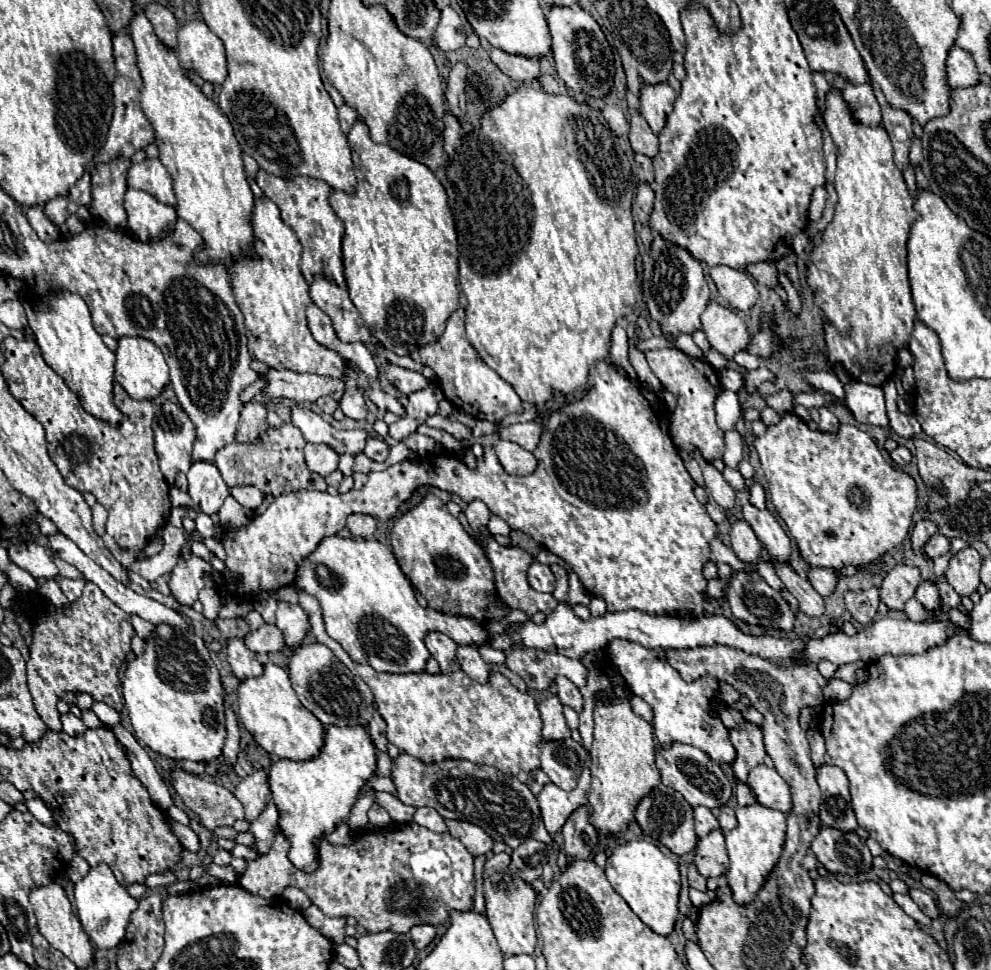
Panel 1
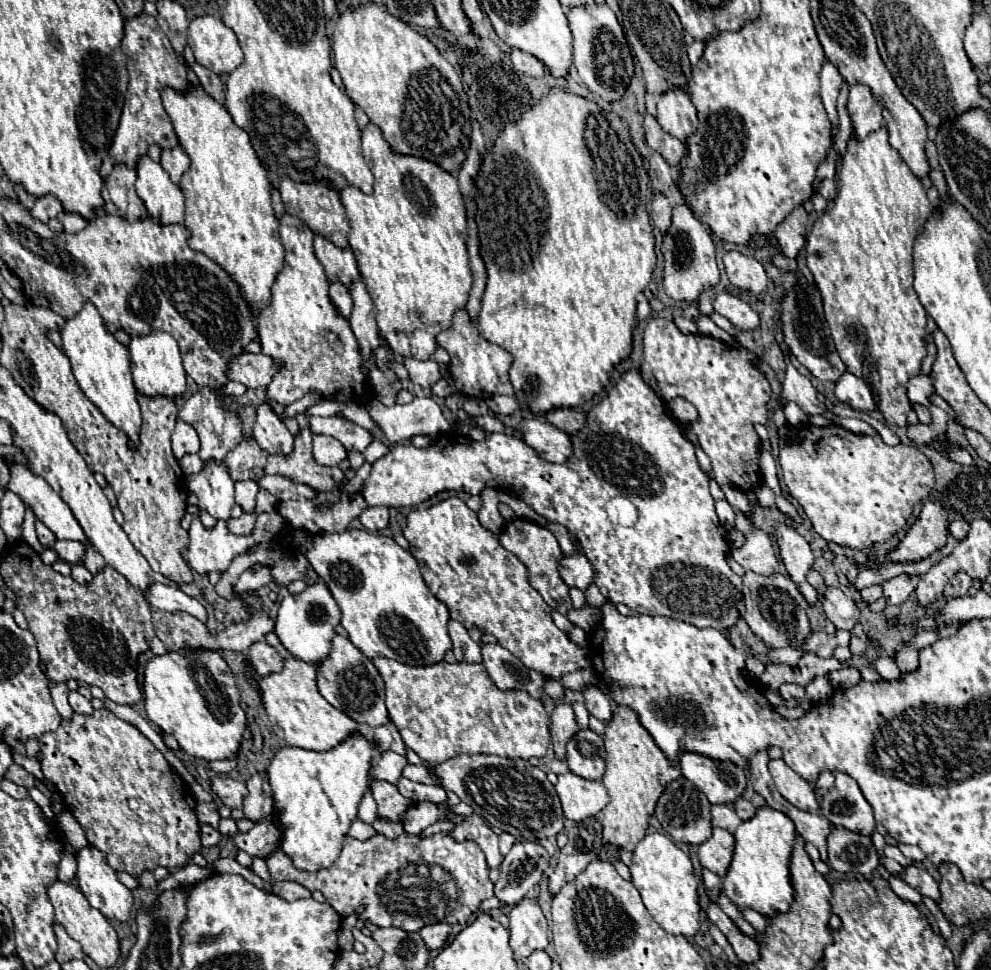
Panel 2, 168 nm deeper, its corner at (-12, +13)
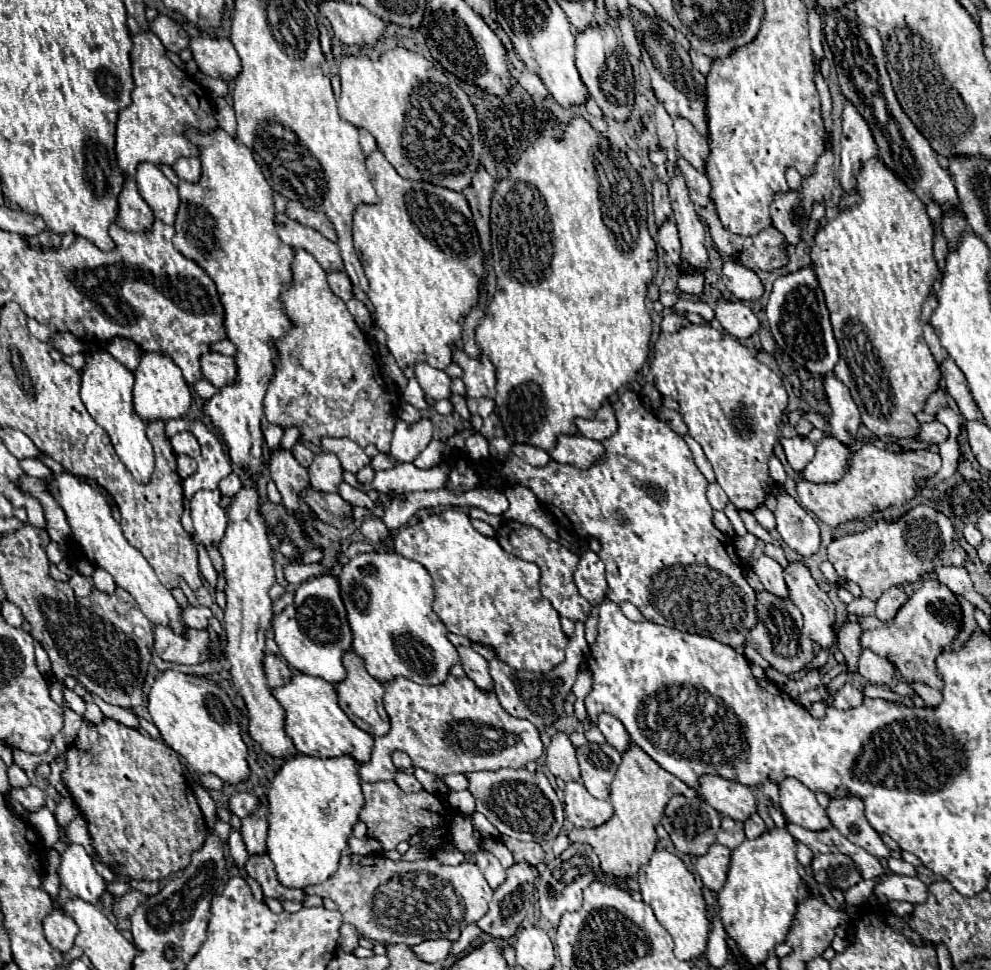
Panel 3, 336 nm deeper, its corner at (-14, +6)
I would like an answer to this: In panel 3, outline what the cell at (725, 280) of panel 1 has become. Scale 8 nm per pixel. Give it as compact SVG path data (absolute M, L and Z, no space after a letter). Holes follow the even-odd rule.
M728 260L722 268L722 280L726 288L744 302L754 302L764 294L764 286L754 270L742 266L740 262Z

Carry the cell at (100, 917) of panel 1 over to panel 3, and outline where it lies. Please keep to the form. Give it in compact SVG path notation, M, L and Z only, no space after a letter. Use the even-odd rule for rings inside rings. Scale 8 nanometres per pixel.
M68 844L68 848L60 854L58 878L60 884L66 886L76 898L90 904L98 902L100 894L106 890L104 878L94 870L92 858L80 844Z

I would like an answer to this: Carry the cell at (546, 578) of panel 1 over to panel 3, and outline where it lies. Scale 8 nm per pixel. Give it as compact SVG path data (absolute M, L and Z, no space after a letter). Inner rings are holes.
M586 548L580 554L580 564L574 572L574 580L576 580L578 592L594 606L598 606L606 598L608 584L604 576L604 562L590 548Z

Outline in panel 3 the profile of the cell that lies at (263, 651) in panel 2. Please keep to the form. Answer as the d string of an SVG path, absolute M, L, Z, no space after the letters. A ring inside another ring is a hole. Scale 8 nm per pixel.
M266 654L264 674L266 674L266 680L268 680L270 688L284 686L292 678L292 670L288 668L288 664L280 656L274 656L274 654Z

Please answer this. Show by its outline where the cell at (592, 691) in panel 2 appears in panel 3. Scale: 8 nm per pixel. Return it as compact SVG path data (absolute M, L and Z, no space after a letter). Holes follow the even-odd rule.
M600 714L596 726L598 726L600 732L606 736L608 744L612 744L620 754L628 750L628 746L630 746L630 736L626 734L626 728L622 726L622 722L618 722L614 716Z

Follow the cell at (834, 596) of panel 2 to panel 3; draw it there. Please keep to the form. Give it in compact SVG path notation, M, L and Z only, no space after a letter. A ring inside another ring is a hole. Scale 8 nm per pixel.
M846 622L838 632L838 650L846 658L848 672L858 672L858 658L864 650L860 644L860 634L862 634L862 628L858 622Z

